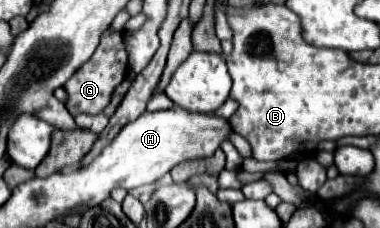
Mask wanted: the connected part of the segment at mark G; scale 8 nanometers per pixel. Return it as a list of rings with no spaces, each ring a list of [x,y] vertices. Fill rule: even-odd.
[[[104,32],[100,46],[92,54],[92,58],[84,66],[80,66],[76,70],[76,74],[66,82],[66,86],[64,86],[64,90],[68,92],[66,108],[72,112],[72,116],[76,116],[80,112],[86,112],[86,114],[102,112],[108,106],[114,88],[124,80],[126,72],[128,72],[128,54],[124,50],[122,34],[120,32],[116,32],[116,34]]]

